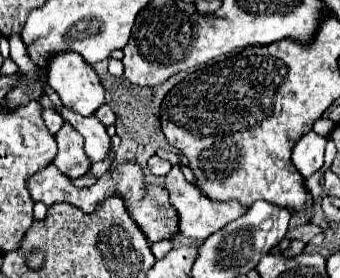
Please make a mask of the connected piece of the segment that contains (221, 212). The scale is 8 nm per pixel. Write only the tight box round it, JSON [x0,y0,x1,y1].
[166,165,248,243]

